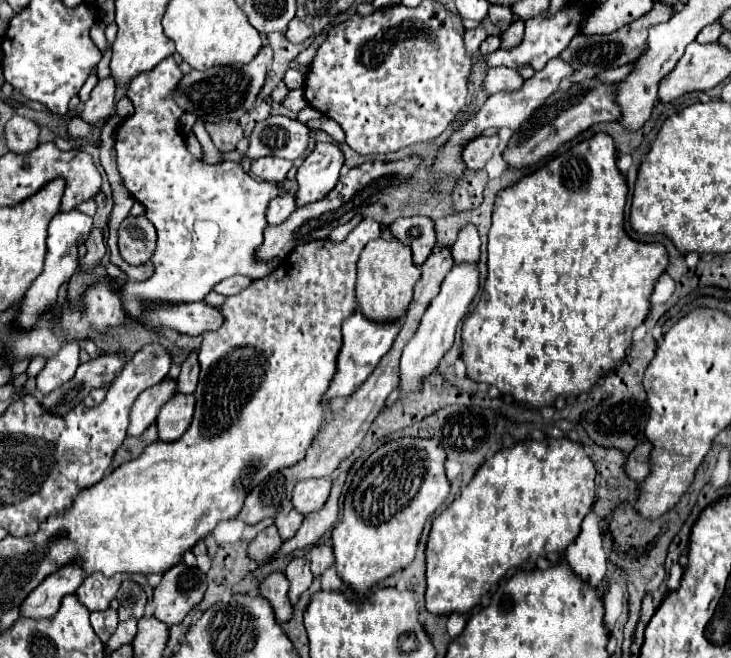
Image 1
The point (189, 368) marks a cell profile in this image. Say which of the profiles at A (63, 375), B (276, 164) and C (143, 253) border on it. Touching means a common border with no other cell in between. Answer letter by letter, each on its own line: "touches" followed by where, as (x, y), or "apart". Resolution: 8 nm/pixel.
A: apart
B: apart
C: apart

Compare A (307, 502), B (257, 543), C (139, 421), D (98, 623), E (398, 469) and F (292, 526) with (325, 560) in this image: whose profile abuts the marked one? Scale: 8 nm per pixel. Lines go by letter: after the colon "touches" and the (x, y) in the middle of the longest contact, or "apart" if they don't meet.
A: apart
B: apart
C: apart
D: apart
E: touches (333, 552)
F: apart

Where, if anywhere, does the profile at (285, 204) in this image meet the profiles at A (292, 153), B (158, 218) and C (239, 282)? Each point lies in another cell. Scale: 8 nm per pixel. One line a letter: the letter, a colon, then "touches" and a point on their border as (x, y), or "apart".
A: apart
B: touches (271, 200)
C: apart

